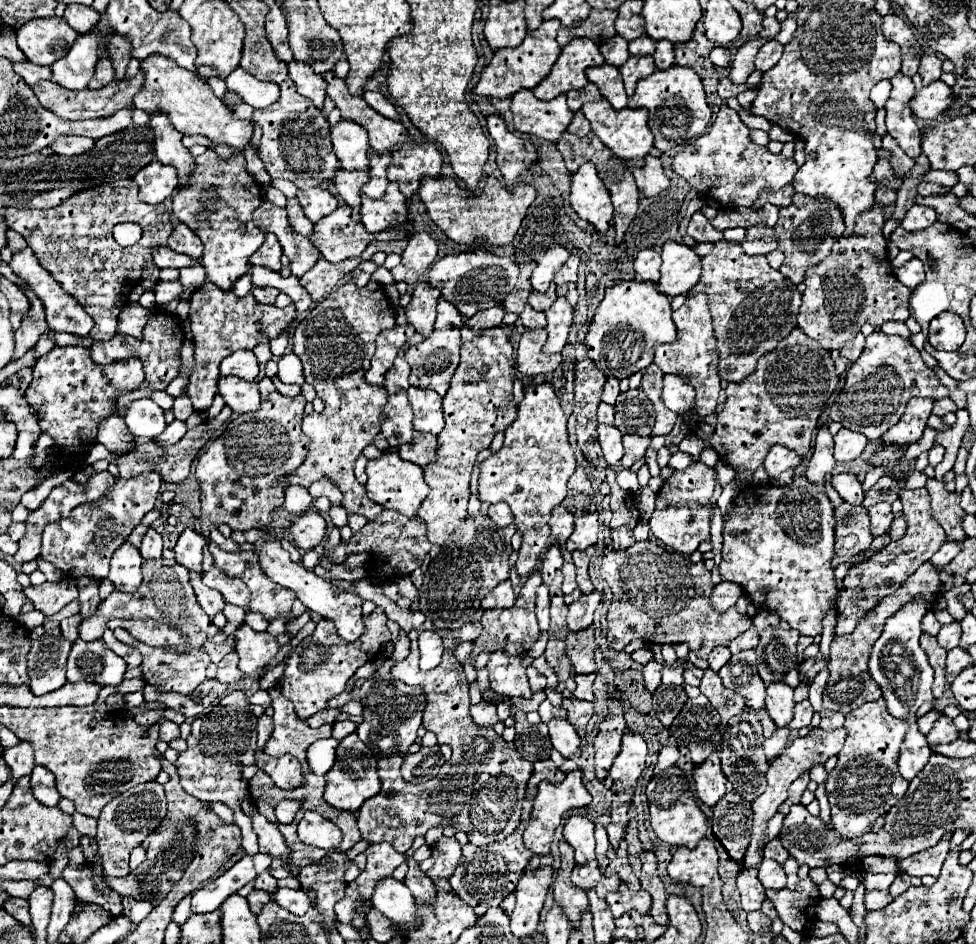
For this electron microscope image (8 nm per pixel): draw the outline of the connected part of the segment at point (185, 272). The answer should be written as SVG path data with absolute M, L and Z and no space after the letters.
M192 264L188 268L180 268L180 282L182 286L188 286L188 288L200 288L202 282L204 282L204 268L200 268L200 264Z

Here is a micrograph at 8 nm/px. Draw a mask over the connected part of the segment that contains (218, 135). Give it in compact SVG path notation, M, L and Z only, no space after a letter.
M160 54L144 58L140 62L140 68L144 72L144 84L134 96L136 108L144 110L146 114L166 114L172 126L182 134L202 134L216 144L246 148L252 136L252 124L246 120L236 120L230 108L214 96L212 88L208 88L208 84L196 72L188 72Z

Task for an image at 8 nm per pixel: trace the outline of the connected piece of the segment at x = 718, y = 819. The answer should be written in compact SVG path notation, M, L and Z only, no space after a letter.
M728 792L712 810L714 836L720 840L732 860L742 862L752 832L750 802L746 802L738 792Z

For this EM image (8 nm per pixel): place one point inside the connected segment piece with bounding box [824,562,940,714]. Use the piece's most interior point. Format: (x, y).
(849, 685)

